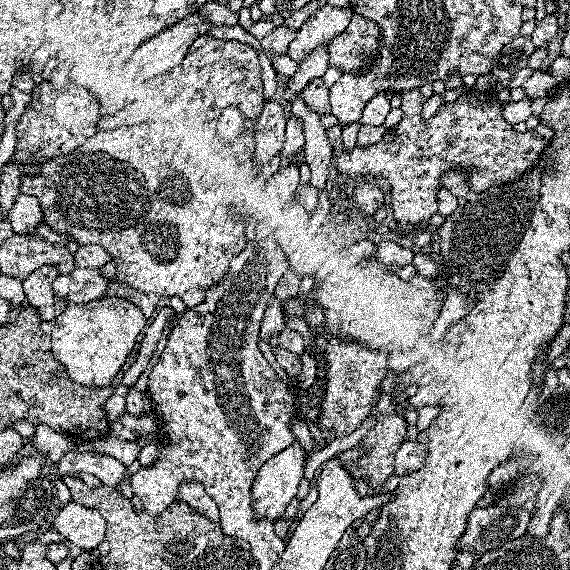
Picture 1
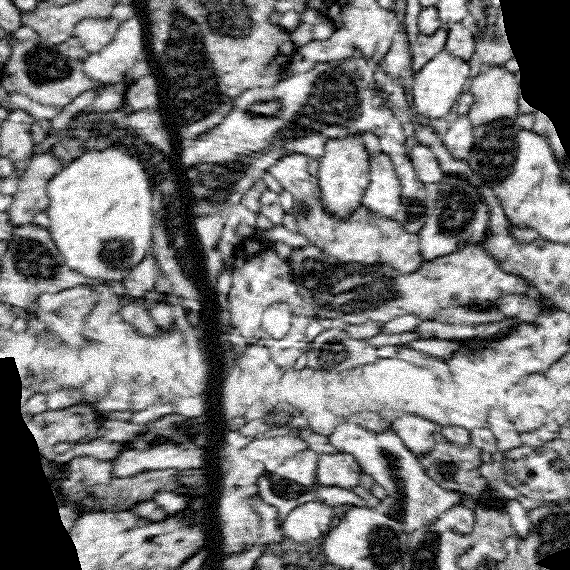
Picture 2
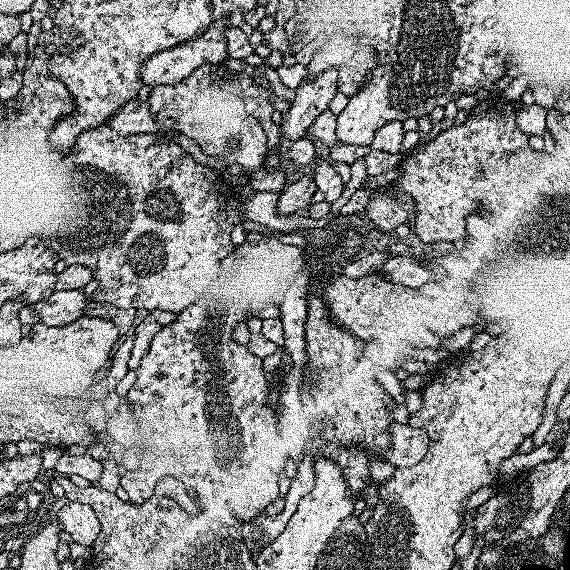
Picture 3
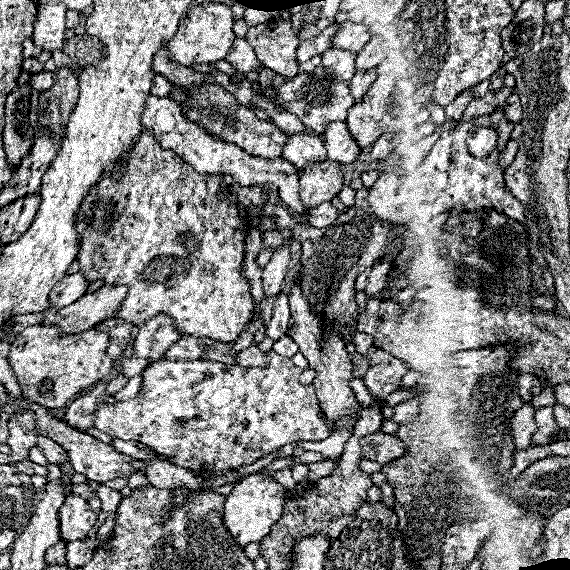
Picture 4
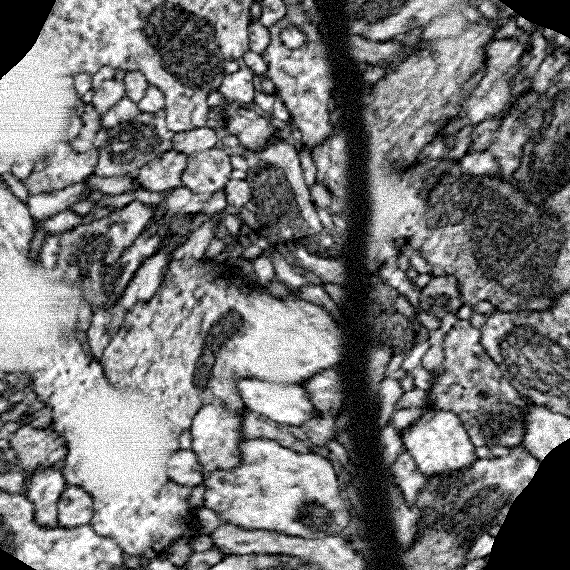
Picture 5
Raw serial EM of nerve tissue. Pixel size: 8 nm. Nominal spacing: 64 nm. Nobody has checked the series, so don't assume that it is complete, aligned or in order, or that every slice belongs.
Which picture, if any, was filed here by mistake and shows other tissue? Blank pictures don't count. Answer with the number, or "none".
2

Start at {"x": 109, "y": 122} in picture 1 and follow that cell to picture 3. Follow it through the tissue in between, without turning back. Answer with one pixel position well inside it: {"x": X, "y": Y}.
{"x": 135, "y": 117}

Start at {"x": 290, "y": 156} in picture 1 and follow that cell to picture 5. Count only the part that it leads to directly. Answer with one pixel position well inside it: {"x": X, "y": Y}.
{"x": 163, "y": 172}

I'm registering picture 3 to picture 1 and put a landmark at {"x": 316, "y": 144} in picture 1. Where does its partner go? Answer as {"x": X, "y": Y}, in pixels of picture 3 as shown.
{"x": 327, "y": 169}

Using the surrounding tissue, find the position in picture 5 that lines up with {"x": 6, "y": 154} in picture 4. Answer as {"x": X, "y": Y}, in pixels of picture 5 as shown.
{"x": 18, "y": 494}

